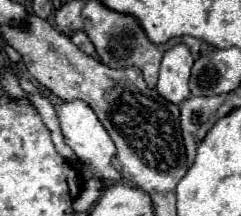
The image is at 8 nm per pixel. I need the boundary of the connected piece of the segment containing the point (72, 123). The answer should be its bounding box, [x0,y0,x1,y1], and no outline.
[54,99,122,181]

